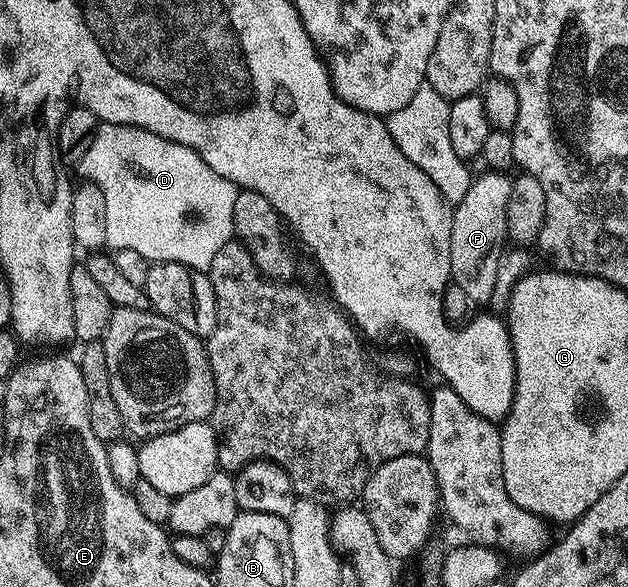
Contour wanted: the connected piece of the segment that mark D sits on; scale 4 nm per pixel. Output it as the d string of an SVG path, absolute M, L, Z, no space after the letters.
M101 124L96 130L94 139L90 143L90 151L82 155L78 166L78 172L81 173L85 182L97 185L102 191L102 199L106 199L106 239L108 245L113 250L125 249L126 251L138 251L149 263L157 261L169 261L170 263L182 263L191 269L206 271L210 263L214 263L214 255L218 255L220 250L227 241L233 240L234 237L234 199L237 195L237 187L230 183L230 179L222 179L210 163L206 163L190 147L182 143L174 143L170 139L162 139L162 135L154 135L145 129L139 129L133 125L110 125Z

